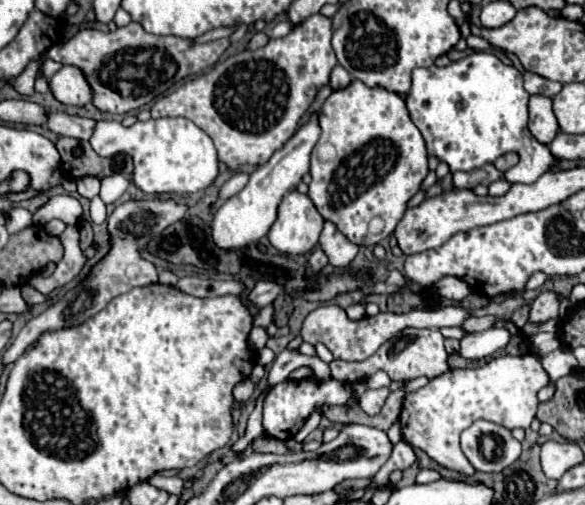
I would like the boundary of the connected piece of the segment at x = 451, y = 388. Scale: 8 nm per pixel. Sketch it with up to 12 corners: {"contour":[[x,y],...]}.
{"contour":[[535,353],[449,369],[405,397],[401,433],[473,475],[475,419],[527,429],[549,381]]}

